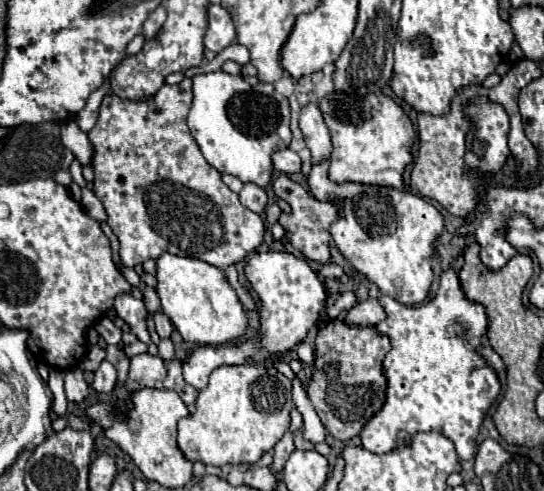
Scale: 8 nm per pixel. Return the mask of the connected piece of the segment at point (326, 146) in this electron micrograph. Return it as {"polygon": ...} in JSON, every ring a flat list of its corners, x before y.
{"polygon":[[309,104,301,110,299,126,303,130,307,148,311,150,311,164,319,164,319,160,327,160,331,156,333,144,327,124,323,122,321,110,317,104]]}

